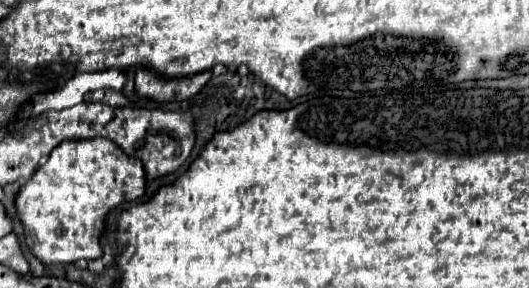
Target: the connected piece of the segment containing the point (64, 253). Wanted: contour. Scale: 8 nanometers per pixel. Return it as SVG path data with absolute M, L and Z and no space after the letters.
M85 139L63 141L57 145L49 159L35 171L35 175L21 187L17 195L17 211L25 227L25 243L43 263L75 263L79 259L99 259L103 255L101 235L105 229L107 213L125 203L143 197L145 193L145 169L139 159L125 155L109 139Z

